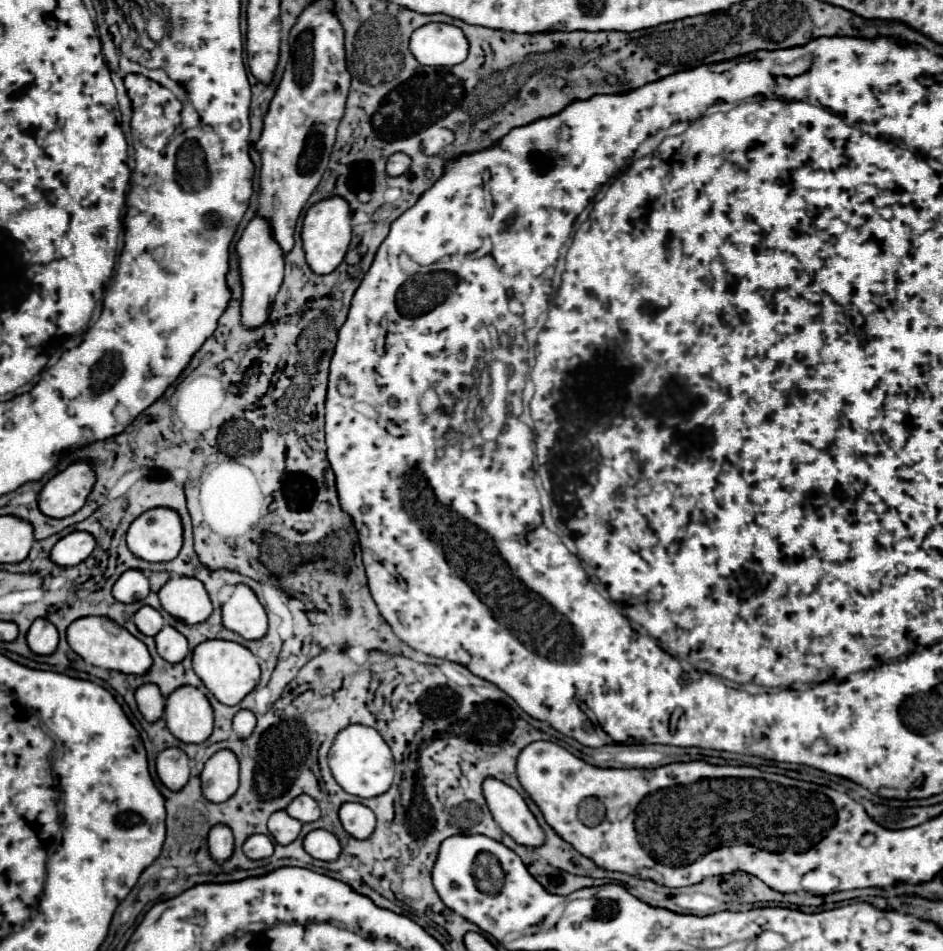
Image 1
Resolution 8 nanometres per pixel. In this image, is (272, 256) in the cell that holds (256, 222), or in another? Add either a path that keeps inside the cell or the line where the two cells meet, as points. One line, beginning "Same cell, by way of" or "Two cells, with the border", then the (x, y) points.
Same cell, by way of (262, 239)

